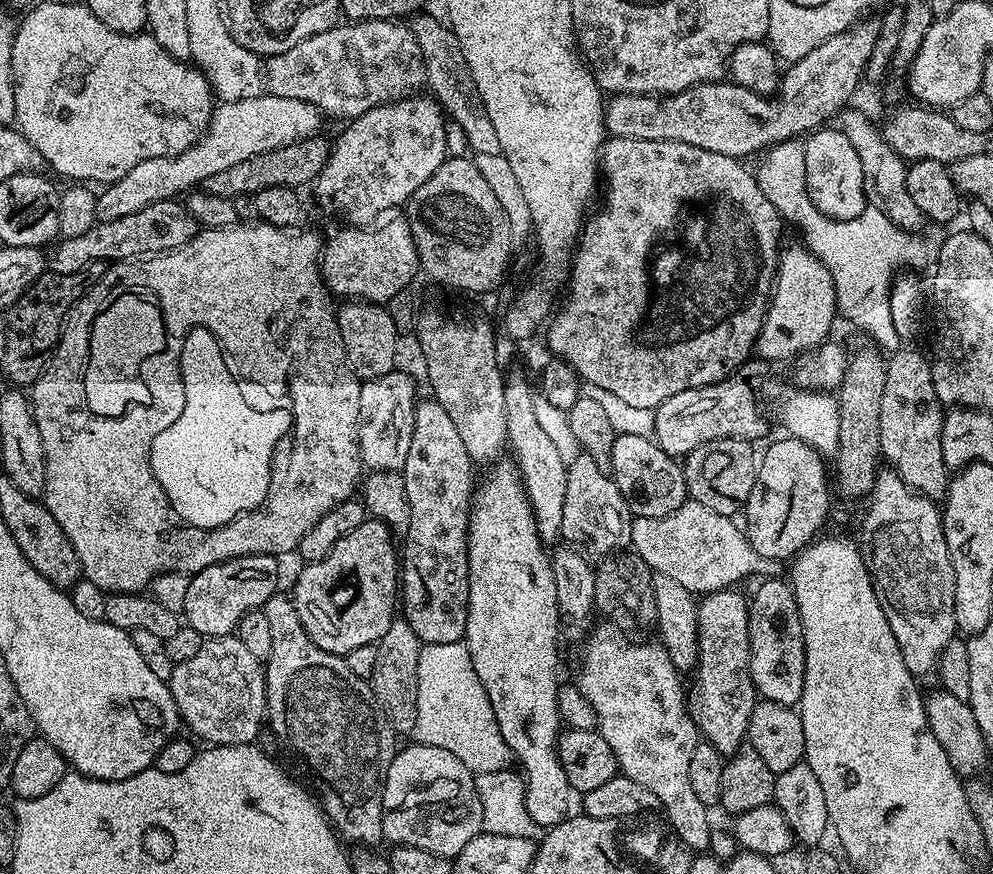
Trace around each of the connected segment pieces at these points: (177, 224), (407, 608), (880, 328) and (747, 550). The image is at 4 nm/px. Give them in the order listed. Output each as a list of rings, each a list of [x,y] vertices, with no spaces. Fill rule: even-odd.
[[[179,199],[154,202],[146,206],[146,210],[138,210],[138,214],[126,214],[126,218],[98,222],[90,230],[86,230],[86,234],[78,234],[76,238],[61,239],[51,249],[53,252],[52,254],[50,252],[50,268],[51,271],[69,278],[95,265],[97,263],[95,260],[123,262],[144,258],[149,254],[163,254],[182,246],[190,238],[194,238],[197,231],[196,220]]]
[[[421,399],[414,410],[414,434],[410,437],[410,450],[406,453],[406,466],[402,470],[406,482],[406,502],[410,506],[408,530],[402,536],[402,616],[424,644],[449,644],[450,642],[463,641],[466,618],[468,617],[468,515],[472,509],[474,465],[470,454],[466,454],[466,445],[462,443],[458,429],[455,428],[454,422],[450,422],[450,414],[446,414],[446,410],[442,410],[442,406],[436,399],[427,399]]]
[[[799,139],[784,140],[780,144],[773,144],[759,157],[759,160],[760,165],[754,168],[754,175],[762,194],[766,194],[766,198],[770,198],[770,202],[778,210],[781,220],[787,222],[791,227],[793,224],[800,231],[799,239],[804,247],[820,259],[822,266],[826,266],[826,270],[830,270],[834,280],[837,313],[843,319],[845,316],[850,323],[857,324],[858,327],[869,332],[873,336],[869,337],[885,353],[901,351],[902,341],[894,330],[894,322],[890,318],[892,281],[901,270],[920,270],[916,268],[922,267],[927,260],[929,263],[930,252],[928,256],[927,242],[915,231],[900,228],[894,222],[890,222],[890,218],[886,218],[886,214],[882,214],[882,210],[871,206],[865,206],[862,214],[858,214],[858,218],[849,220],[835,220],[822,214],[822,210],[818,210],[818,206],[814,206],[814,202],[810,202],[810,190],[806,190],[806,150]]]
[[[689,498],[678,510],[662,519],[633,517],[631,547],[655,575],[671,578],[693,595],[704,596],[709,592],[733,587],[757,569],[769,567],[770,562],[762,559],[750,546],[747,533],[736,522]]]

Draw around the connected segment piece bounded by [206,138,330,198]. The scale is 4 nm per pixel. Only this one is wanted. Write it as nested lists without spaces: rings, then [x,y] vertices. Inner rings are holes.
[[[320,139],[295,140],[292,144],[281,148],[254,154],[254,158],[246,158],[246,162],[238,162],[238,166],[230,166],[230,170],[222,170],[222,174],[214,174],[214,178],[206,181],[207,191],[229,198],[237,198],[236,196],[248,198],[270,186],[299,189],[300,184],[311,185],[322,170],[330,151],[329,141]]]

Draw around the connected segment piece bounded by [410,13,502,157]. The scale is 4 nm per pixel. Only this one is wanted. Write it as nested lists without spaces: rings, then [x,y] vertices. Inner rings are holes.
[[[423,13],[413,17],[410,27],[422,50],[427,87],[444,109],[445,115],[454,116],[455,122],[462,128],[464,136],[468,139],[469,146],[482,156],[496,156],[502,154],[501,143],[490,118],[479,112],[477,101],[474,99],[472,80],[465,66],[464,57],[459,54],[457,40],[451,29],[443,22],[438,22],[434,17]]]

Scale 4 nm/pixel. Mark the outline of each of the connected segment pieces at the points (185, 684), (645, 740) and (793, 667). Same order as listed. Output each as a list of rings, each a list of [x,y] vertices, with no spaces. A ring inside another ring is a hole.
[[[235,634],[214,636],[205,639],[194,658],[186,658],[186,662],[175,665],[166,683],[193,737],[201,736],[208,746],[256,744],[256,735],[260,732],[260,723],[265,723],[268,707],[264,669],[265,665],[246,651]]]
[[[612,624],[595,628],[584,644],[584,661],[574,683],[594,710],[600,736],[614,750],[617,769],[657,796],[676,836],[688,848],[707,849],[704,847],[712,840],[712,824],[708,821],[709,809],[698,802],[690,787],[690,757],[698,733],[688,712],[685,685],[680,685],[681,673],[670,662],[663,644],[631,644]]]
[[[768,580],[765,584],[760,584],[756,588],[756,593],[751,593],[748,606],[748,629],[750,630],[750,674],[752,675],[752,685],[756,687],[757,693],[765,700],[773,700],[779,704],[789,706],[799,705],[804,689],[804,631],[802,630],[802,618],[798,614],[798,602],[792,593],[791,583],[780,580]]]

